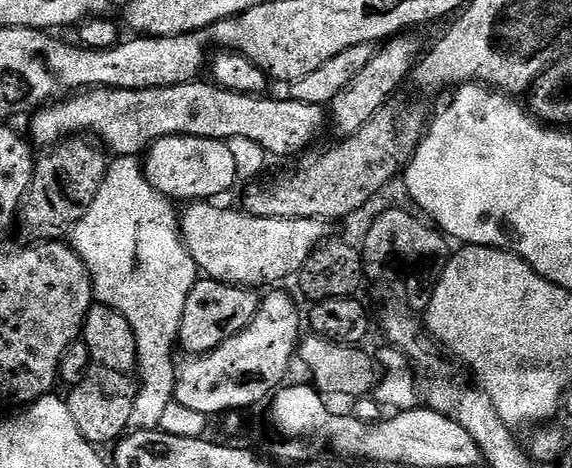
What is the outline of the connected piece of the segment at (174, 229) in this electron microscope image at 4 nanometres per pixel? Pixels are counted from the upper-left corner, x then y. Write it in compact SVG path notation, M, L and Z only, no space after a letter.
M118 156L109 163L106 178L98 190L98 198L94 198L94 206L90 206L90 210L86 210L86 218L82 218L82 222L78 222L78 226L72 231L70 237L73 250L79 254L84 265L90 270L95 299L108 308L113 308L118 314L122 314L122 318L126 318L126 322L130 322L130 330L134 330L134 338L136 339L136 368L138 369L138 373L140 372L141 378L144 379L144 385L141 383L136 389L134 410L130 410L130 422L128 426L129 429L137 432L151 432L159 429L162 422L162 412L174 400L176 394L176 363L174 355L172 356L172 344L174 348L174 345L180 339L182 310L186 310L186 298L190 298L190 290L195 286L198 279L198 269L194 258L190 258L190 254L184 245L184 237L180 235L180 216L172 208L175 208L173 201L163 196L158 190L154 190L154 186L150 186L150 182L144 176L141 161L137 157Z

